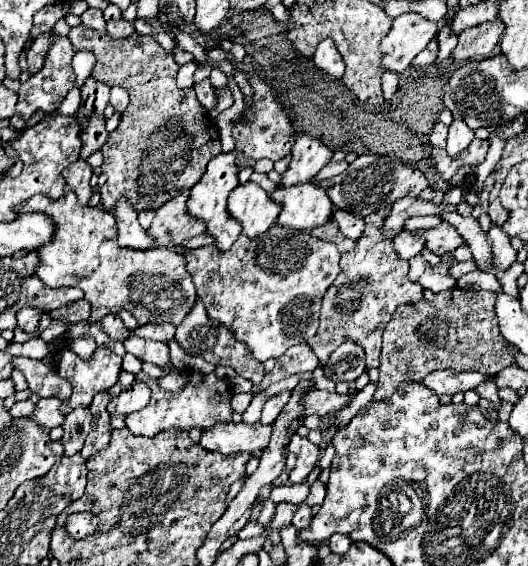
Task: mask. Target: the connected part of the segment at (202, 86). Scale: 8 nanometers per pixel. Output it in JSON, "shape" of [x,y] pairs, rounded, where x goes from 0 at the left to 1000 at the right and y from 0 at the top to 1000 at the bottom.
{"shape":[[[383,141],[383,145],[371,145],[367,148],[367,159],[371,159],[371,170],[379,177],[379,184],[409,184],[413,180],[413,170],[409,170],[409,159],[402,155],[398,141]]]}

